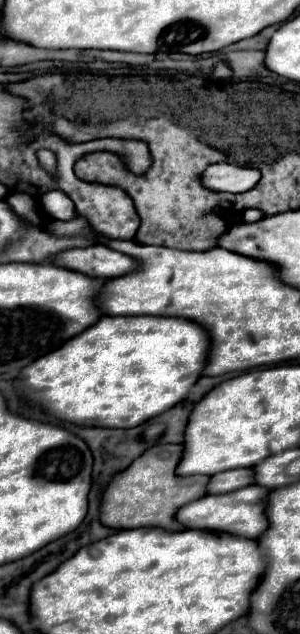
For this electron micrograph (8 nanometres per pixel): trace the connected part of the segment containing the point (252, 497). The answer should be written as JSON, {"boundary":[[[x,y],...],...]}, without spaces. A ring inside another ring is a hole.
{"boundary":[[[249,485],[245,489],[237,489],[233,493],[225,495],[205,495],[203,499],[197,499],[189,505],[185,505],[179,513],[177,519],[185,527],[191,529],[209,529],[209,531],[227,531],[227,533],[237,533],[239,537],[261,537],[267,527],[267,503],[269,503],[269,493],[271,489],[261,487],[261,485]],[[193,507],[205,507],[205,509],[193,509]]]}

